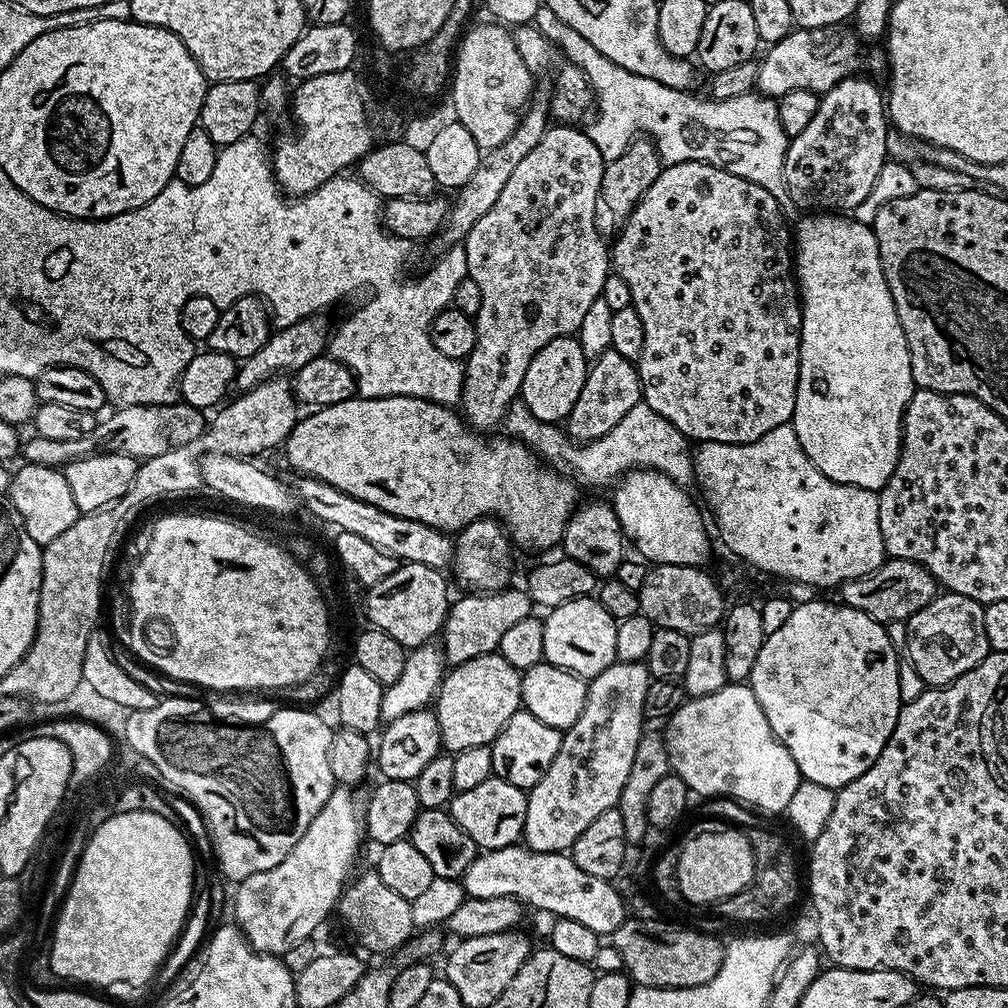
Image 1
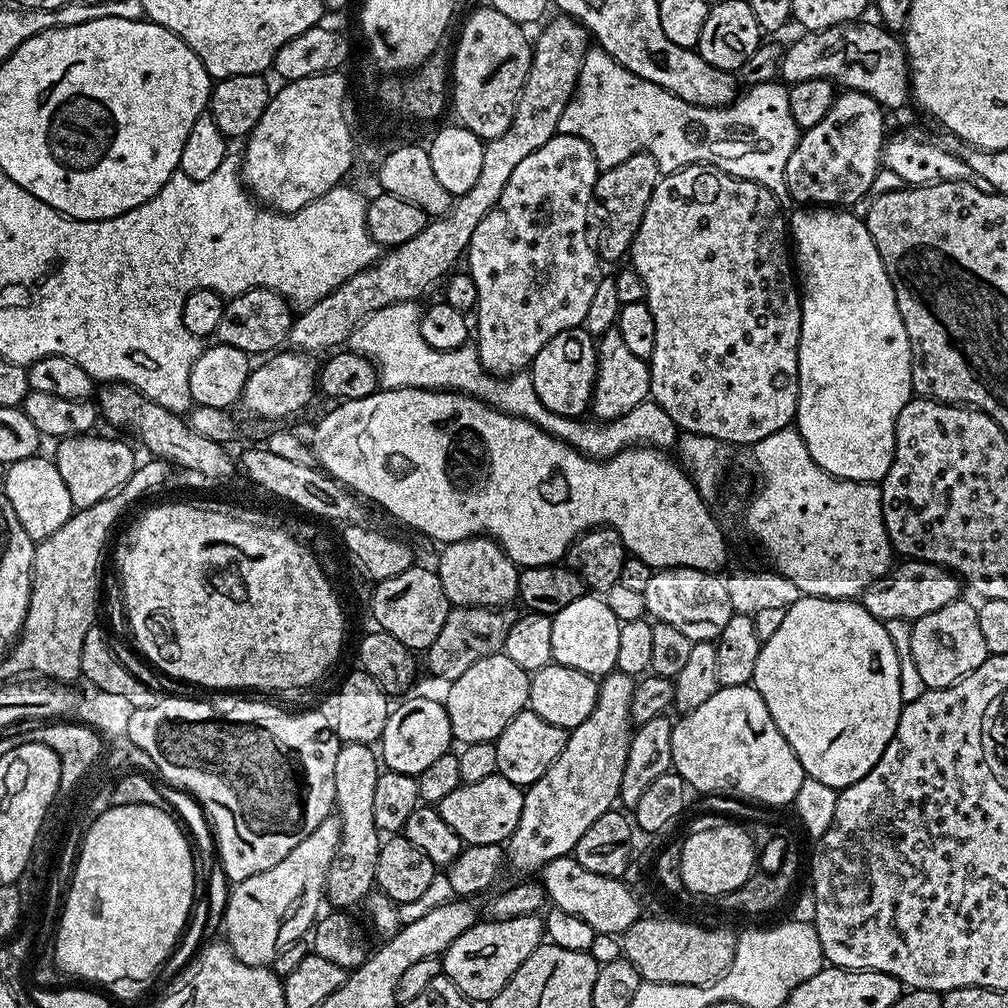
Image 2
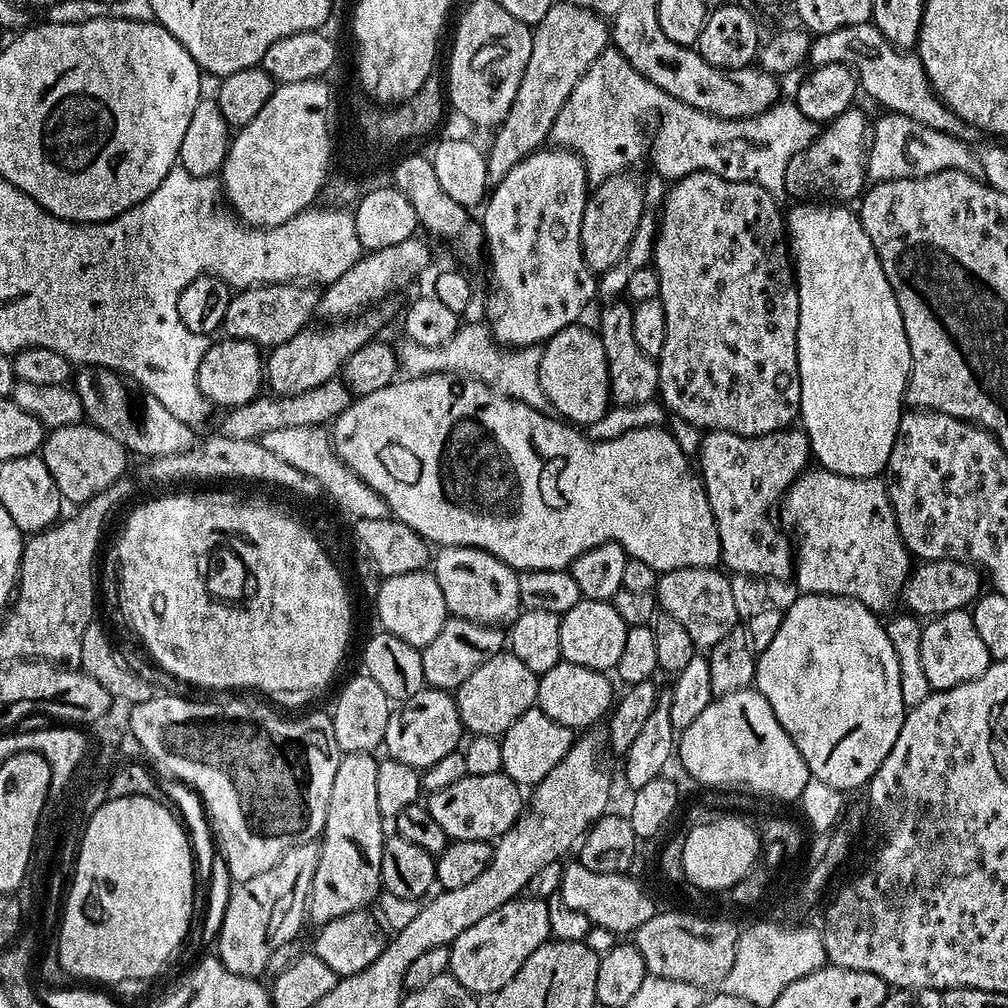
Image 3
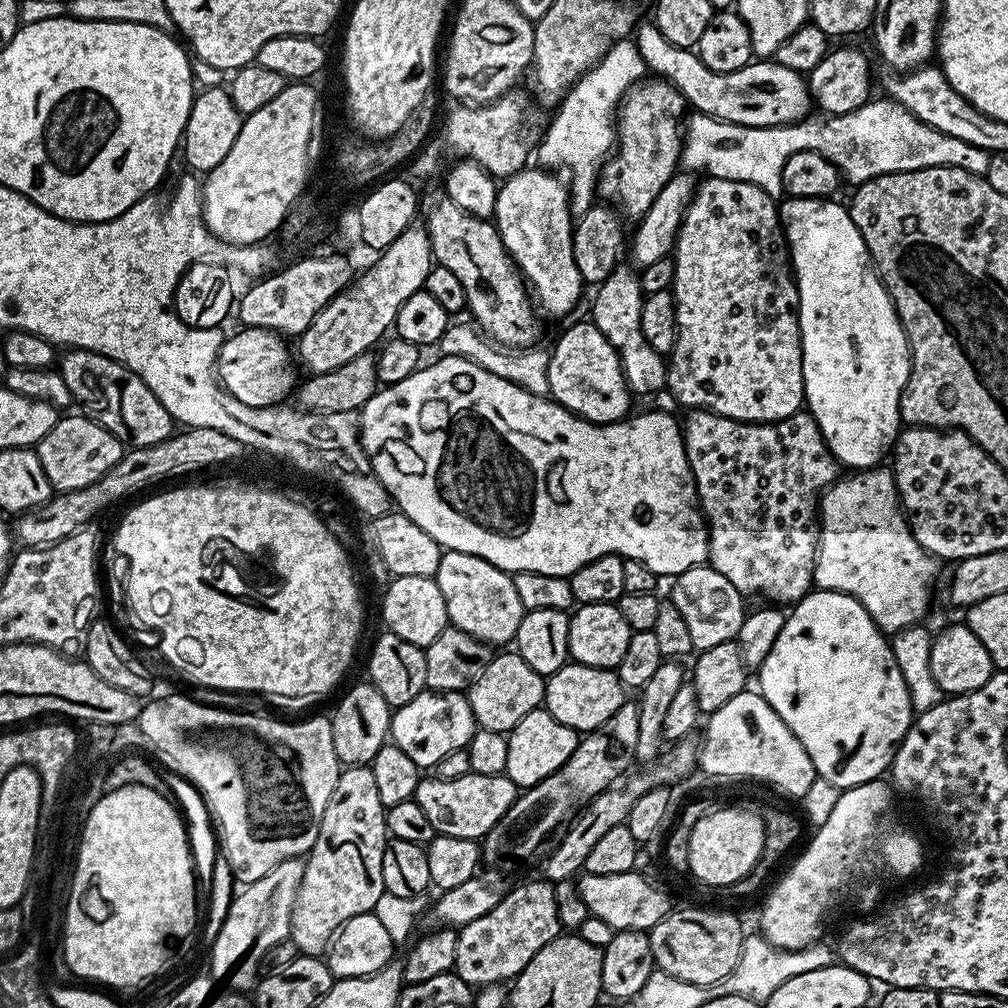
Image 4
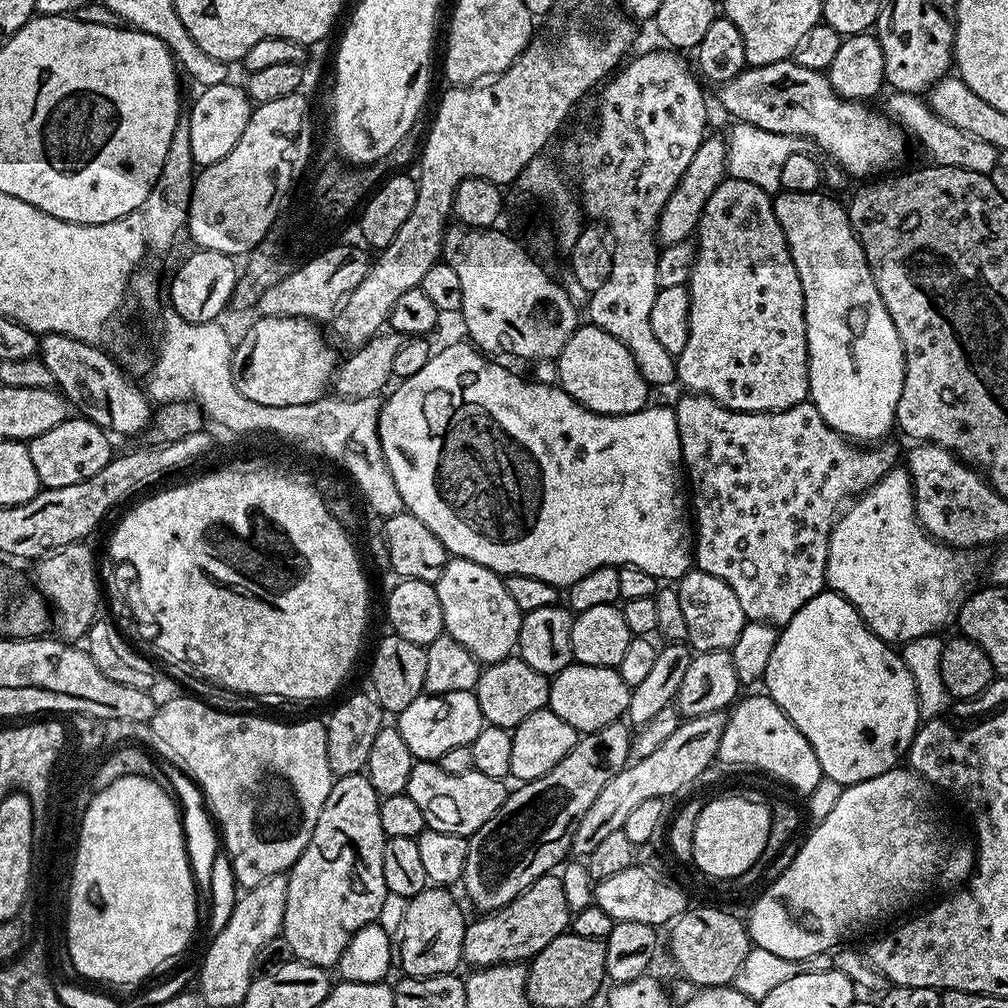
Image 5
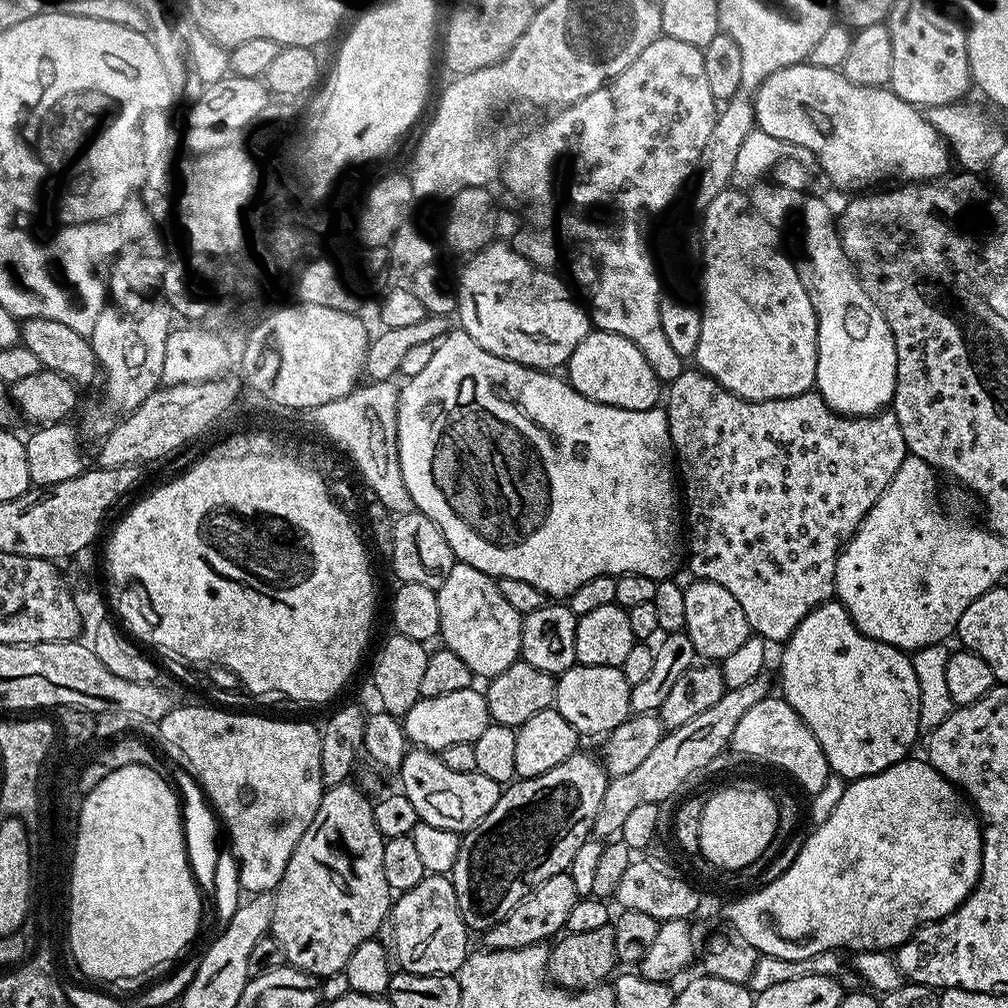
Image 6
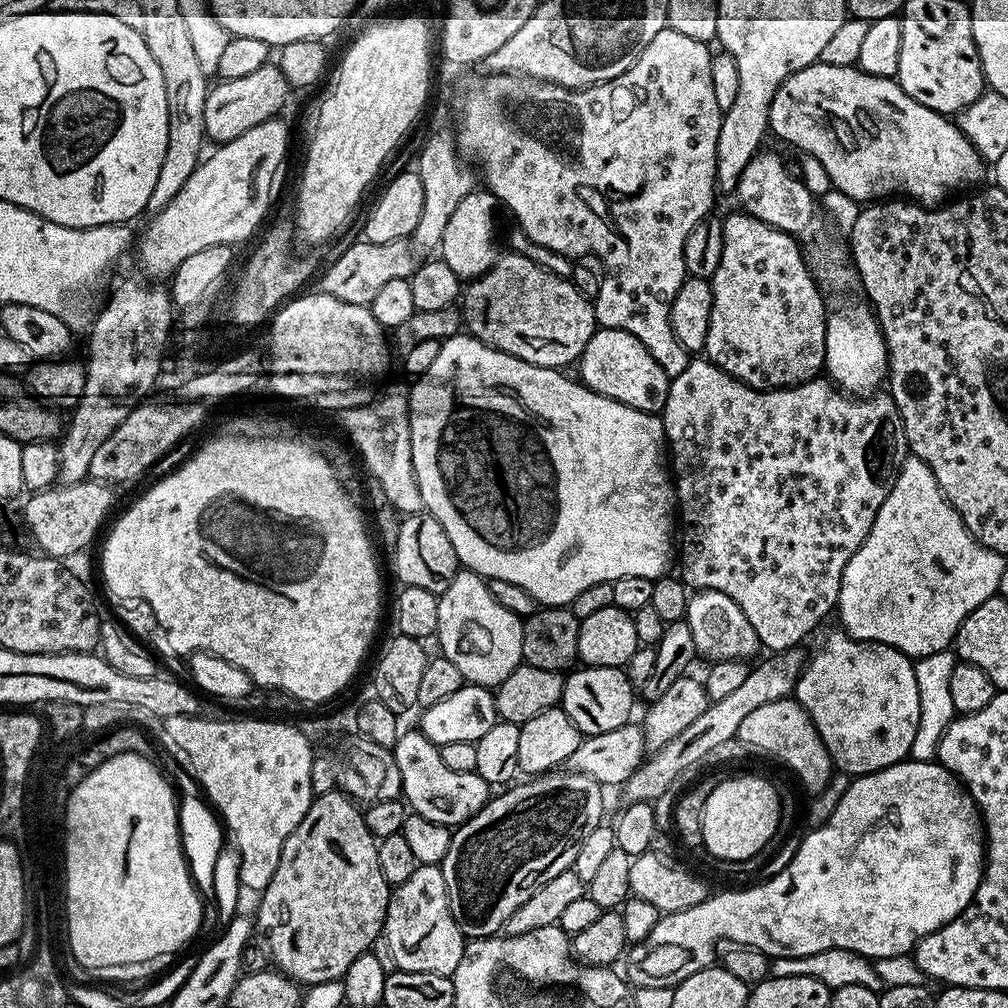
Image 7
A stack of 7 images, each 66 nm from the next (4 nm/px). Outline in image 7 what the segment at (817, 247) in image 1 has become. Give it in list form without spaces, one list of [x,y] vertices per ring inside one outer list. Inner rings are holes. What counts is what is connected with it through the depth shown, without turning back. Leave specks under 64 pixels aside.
[[[767,150],[757,152],[746,170],[742,170],[734,196],[740,199],[739,207],[743,211],[783,232],[800,234],[812,220],[812,191],[800,176],[789,174],[786,160]],[[840,248],[814,249],[812,256],[810,252],[810,267],[825,293],[840,292],[826,304],[828,321],[824,368],[827,379],[849,394],[875,393],[885,383],[888,374],[888,347],[875,311],[859,295],[856,297],[844,292],[854,284],[854,268],[845,249],[844,252]]]

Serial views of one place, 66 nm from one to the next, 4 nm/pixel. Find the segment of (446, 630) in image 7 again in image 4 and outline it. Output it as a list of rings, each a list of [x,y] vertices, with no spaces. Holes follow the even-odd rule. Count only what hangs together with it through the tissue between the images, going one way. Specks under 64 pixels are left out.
[[[445,551],[434,579],[438,590],[442,590],[442,598],[446,598],[446,614],[451,627],[489,646],[515,641],[525,611],[509,573],[474,554]]]

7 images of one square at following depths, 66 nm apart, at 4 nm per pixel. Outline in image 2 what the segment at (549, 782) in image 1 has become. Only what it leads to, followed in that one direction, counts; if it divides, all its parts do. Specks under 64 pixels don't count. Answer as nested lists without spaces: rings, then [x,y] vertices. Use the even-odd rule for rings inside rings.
[[[615,670],[599,681],[598,698],[594,702],[590,718],[586,718],[582,726],[568,732],[568,741],[562,746],[562,754],[554,758],[550,770],[546,770],[538,782],[527,785],[522,802],[522,818],[518,818],[514,834],[506,841],[508,868],[510,866],[516,872],[528,872],[524,874],[536,874],[554,859],[573,855],[578,846],[578,838],[582,838],[582,834],[586,834],[589,826],[597,818],[602,818],[602,814],[613,811],[620,795],[622,774],[626,770],[626,754],[630,750],[634,731],[632,699],[635,689],[636,680],[633,677]]]

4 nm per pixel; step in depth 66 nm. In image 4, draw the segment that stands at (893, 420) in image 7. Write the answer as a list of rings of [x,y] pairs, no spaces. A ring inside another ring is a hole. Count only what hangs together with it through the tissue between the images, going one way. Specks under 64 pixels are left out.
[[[692,410],[687,413],[688,417],[683,417],[682,420],[682,431],[684,434],[684,449],[686,450],[686,458],[690,462],[690,470],[694,474],[694,482],[696,483],[696,498],[700,505],[700,510],[704,514],[704,522],[708,525],[708,564],[714,569],[718,570],[718,574],[722,574],[722,578],[727,578],[729,582],[736,587],[745,597],[751,598],[751,596],[769,596],[769,601],[779,602],[784,606],[791,606],[796,603],[796,601],[802,599],[802,597],[807,596],[809,592],[813,591],[814,581],[812,575],[814,574],[814,566],[816,565],[816,542],[818,539],[818,501],[826,488],[831,488],[833,484],[836,483],[838,477],[841,475],[842,468],[841,465],[837,464],[835,458],[832,457],[832,452],[828,448],[828,444],[824,441],[824,435],[818,430],[816,425],[816,419],[811,416],[807,411],[801,410],[795,412],[790,418],[782,418],[778,422],[773,424],[747,424],[741,420],[731,420],[725,416],[719,416],[713,412],[706,412],[703,410]]]

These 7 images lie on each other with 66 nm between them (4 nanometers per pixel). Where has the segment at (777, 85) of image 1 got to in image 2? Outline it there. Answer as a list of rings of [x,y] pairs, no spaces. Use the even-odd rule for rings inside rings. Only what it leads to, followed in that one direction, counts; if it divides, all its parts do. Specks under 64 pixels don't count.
[[[879,23],[835,24],[817,32],[805,31],[784,49],[779,75],[789,85],[807,80],[830,80],[833,85],[865,92],[884,110],[900,110],[910,100],[908,56],[899,35]]]

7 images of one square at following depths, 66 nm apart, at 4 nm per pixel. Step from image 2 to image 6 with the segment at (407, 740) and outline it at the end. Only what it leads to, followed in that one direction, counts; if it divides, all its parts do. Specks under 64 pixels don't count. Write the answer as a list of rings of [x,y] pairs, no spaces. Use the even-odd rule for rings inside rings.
[[[473,686],[466,690],[454,690],[454,694],[438,694],[438,698],[430,698],[425,696],[412,707],[402,718],[404,725],[404,733],[407,734],[409,741],[413,745],[427,748],[430,752],[439,754],[446,746],[454,746],[457,742],[466,742],[473,744],[482,734],[482,730],[486,730],[486,726],[492,723],[488,707],[486,706],[486,698],[483,691],[479,687]]]

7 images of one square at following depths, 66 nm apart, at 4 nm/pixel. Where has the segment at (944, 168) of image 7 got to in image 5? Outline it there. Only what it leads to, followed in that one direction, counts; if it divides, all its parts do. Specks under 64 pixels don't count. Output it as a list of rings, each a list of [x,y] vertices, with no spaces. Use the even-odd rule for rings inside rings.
[[[795,59],[779,60],[757,68],[748,66],[739,72],[732,81],[719,89],[720,100],[730,115],[737,121],[753,124],[762,130],[770,130],[774,134],[787,136],[805,136],[814,140],[823,155],[829,156],[829,161],[843,168],[849,177],[868,176],[871,172],[884,174],[888,167],[904,152],[906,133],[895,120],[887,115],[875,116],[863,103],[854,100],[841,100],[840,96],[830,86],[824,72],[806,70],[806,66],[798,66]]]

